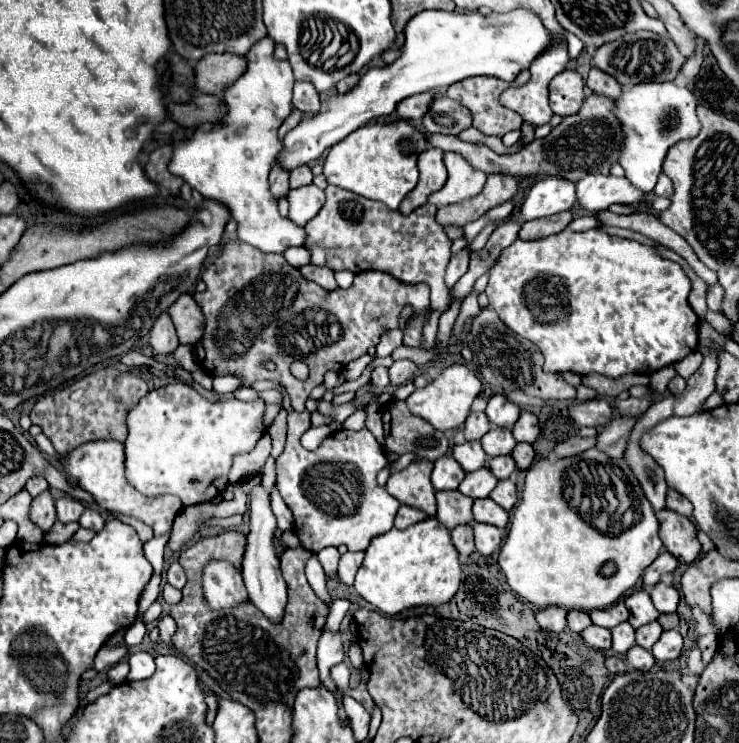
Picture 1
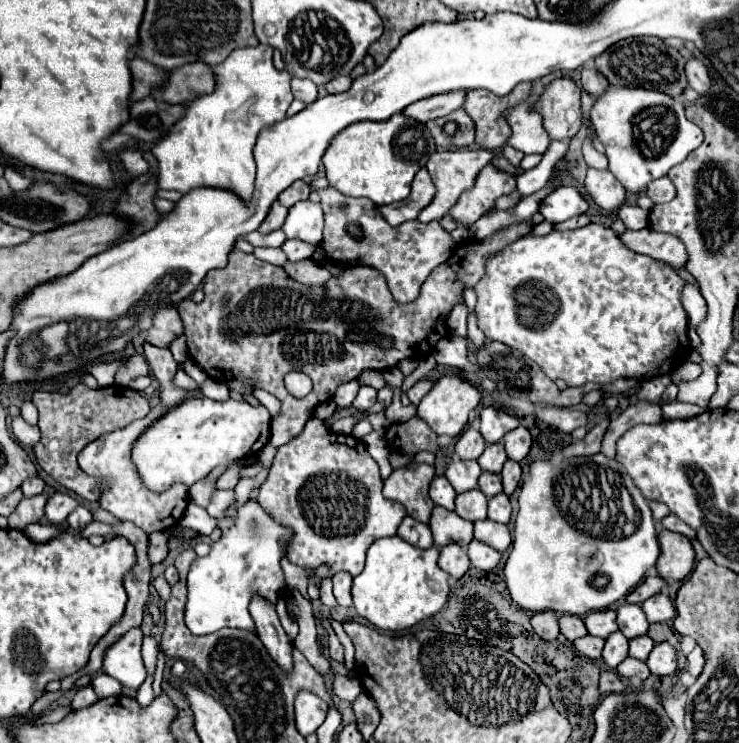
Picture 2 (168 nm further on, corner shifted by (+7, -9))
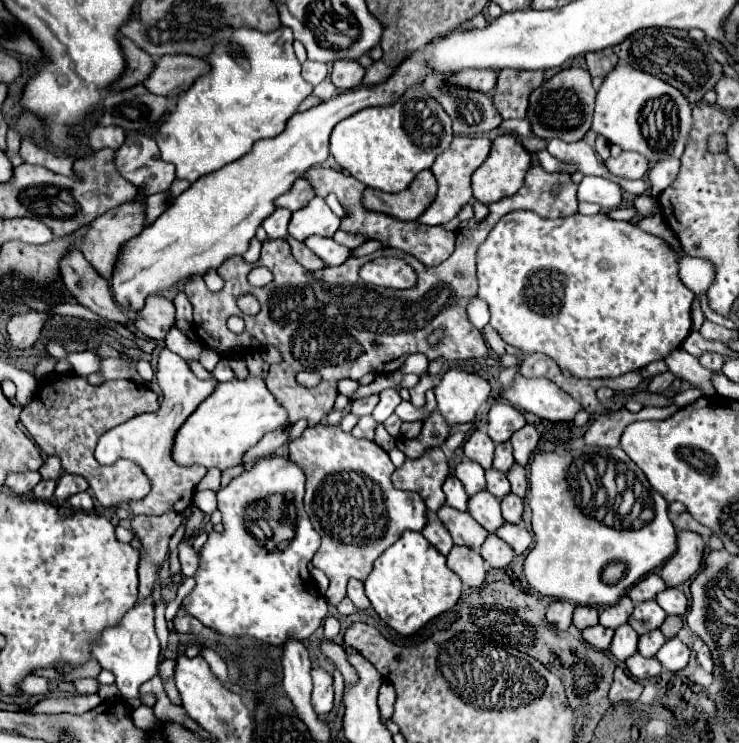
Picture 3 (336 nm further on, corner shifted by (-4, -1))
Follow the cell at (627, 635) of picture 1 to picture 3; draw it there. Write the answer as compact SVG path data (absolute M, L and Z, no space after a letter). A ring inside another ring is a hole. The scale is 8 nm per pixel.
M620 625L614 631L614 639L610 643L610 653L618 661L626 661L636 651L638 651L638 633L630 625Z

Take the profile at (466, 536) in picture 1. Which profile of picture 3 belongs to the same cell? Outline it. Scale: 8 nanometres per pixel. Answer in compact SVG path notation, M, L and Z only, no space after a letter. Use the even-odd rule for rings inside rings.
M454 545L452 551L448 553L448 567L468 585L468 587L480 587L488 565L482 559L482 555L476 549L468 549L468 547L460 547Z

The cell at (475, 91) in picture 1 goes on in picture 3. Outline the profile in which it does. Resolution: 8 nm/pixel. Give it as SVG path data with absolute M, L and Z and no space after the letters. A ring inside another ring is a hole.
M500 71L492 103L502 119L524 119L528 97L544 85L544 71Z

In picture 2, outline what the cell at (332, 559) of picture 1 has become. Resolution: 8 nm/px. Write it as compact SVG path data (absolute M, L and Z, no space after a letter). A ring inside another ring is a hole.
M325 579L325 581L321 583L321 603L323 603L325 607L329 607L329 609L337 607L337 601L333 599L333 593L331 593L331 579Z

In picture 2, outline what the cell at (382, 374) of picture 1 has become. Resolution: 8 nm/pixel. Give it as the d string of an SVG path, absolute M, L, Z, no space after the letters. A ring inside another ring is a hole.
M361 387L359 395L353 401L353 407L357 411L367 411L371 405L375 405L375 401L377 401L375 397L377 397L377 391L373 387Z

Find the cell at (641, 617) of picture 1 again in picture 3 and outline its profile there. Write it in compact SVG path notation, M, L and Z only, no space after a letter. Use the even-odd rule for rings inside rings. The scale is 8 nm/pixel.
M652 599L652 601L636 603L634 613L630 615L628 623L632 625L632 629L634 629L638 635L644 635L644 633L648 633L648 631L658 629L664 619L666 619L664 609L660 609L660 605Z

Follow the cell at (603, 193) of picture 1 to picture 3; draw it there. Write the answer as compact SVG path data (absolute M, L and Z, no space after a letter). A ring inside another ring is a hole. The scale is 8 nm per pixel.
M622 151L620 157L610 157L606 161L606 167L620 179L642 179L648 171L648 161L634 151Z

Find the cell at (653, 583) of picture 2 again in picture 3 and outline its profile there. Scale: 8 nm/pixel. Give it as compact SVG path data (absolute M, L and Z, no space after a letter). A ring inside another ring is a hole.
M648 575L644 577L640 583L636 583L630 591L628 591L628 597L636 603L640 601L648 601L648 599L654 599L656 593L664 591L666 589L666 583L662 581L660 575Z

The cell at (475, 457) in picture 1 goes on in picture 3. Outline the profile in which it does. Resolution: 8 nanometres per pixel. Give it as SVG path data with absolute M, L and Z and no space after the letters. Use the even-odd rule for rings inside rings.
M470 459L456 465L456 477L464 483L468 495L474 495L474 493L486 489L484 473L486 473L484 467L480 467L478 463L474 463L474 461L470 461Z

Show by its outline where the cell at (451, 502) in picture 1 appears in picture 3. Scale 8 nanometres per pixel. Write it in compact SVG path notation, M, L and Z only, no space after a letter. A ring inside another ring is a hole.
M444 505L436 515L444 523L444 527L450 531L456 545L478 549L484 543L484 539L490 535L484 527L480 527L480 523L476 523L476 519L472 519L470 513L454 511L454 507Z

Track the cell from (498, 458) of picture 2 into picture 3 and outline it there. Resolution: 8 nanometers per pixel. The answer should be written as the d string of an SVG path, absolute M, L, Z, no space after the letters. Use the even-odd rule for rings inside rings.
M504 441L504 443L498 443L496 445L496 451L494 451L494 469L506 473L514 463L514 457L512 457L512 443L510 441Z

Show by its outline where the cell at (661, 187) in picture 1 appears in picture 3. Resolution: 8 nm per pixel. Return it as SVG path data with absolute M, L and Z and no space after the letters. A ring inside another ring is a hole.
M664 159L660 163L654 165L654 169L650 169L648 179L650 179L650 193L654 197L658 197L666 187L670 187L674 183L674 179L678 177L680 171L680 161L678 159Z

